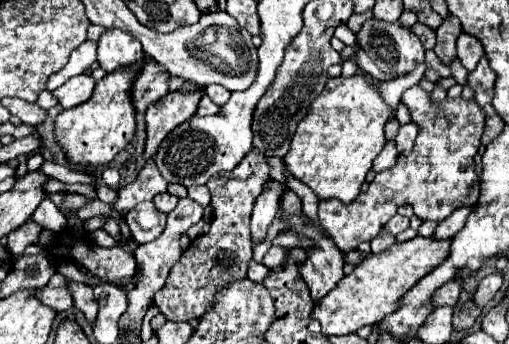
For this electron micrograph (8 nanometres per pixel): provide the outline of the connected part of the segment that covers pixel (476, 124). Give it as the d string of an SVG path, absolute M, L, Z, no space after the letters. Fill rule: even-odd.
M419 86L409 88L403 94L403 102L411 110L411 120L421 128L413 152L409 156L399 156L393 168L375 174L369 188L361 192L351 204L345 206L339 200L325 200L319 204L319 222L335 240L341 252L349 252L361 242L373 240L377 232L397 214L401 204L411 204L415 208L415 216L423 222L441 222L457 208L473 206L477 202L479 178L475 174L473 156L477 154L477 146L481 146L481 134L485 126L483 110L475 100L467 102L461 98L447 98L441 104L433 104L429 94ZM401 198L405 198L405 202Z

